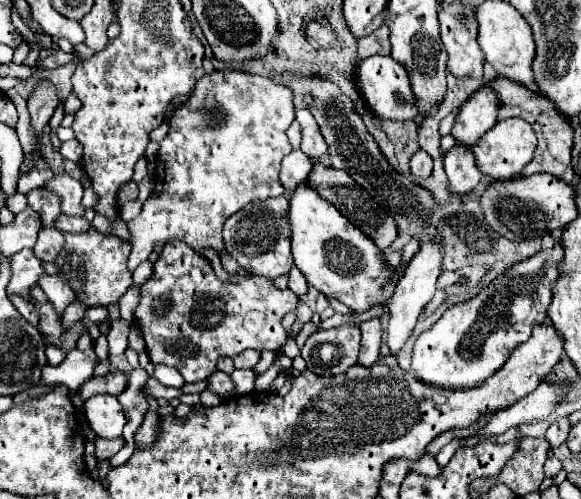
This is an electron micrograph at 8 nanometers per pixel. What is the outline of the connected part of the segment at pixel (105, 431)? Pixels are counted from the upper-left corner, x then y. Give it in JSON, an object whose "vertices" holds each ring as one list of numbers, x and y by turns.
{"vertices":[[94,396,84,402,84,414,90,428,106,440,114,440,122,436,122,428,126,424,124,408,120,406,116,396]]}

